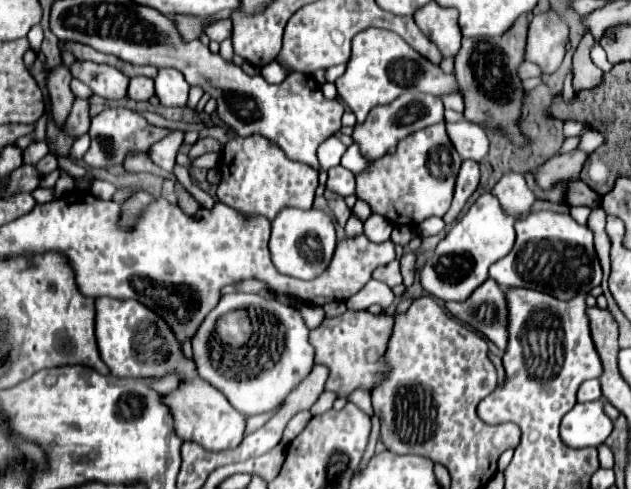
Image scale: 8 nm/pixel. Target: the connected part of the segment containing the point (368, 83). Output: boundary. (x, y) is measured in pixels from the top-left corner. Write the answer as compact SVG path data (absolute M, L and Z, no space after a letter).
M367 28L353 38L351 58L347 62L345 74L335 82L339 98L353 110L357 122L365 122L371 108L389 104L399 98L403 92L423 92L433 94L437 98L453 92L461 92L455 74L445 74L437 64L423 58L417 50L413 50L399 34L383 28Z

